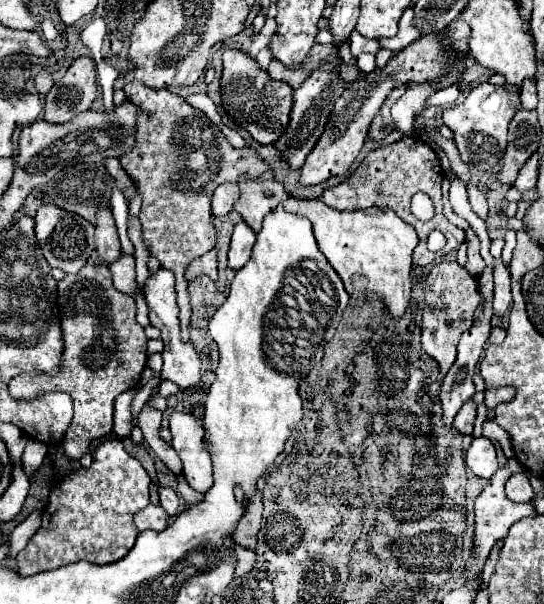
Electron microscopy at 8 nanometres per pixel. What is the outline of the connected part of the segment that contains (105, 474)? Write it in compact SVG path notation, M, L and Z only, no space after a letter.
M121 439L101 443L89 469L67 475L53 489L43 511L41 529L17 555L17 571L27 577L77 561L107 565L123 559L139 535L133 515L149 505L149 483L147 471L137 459L127 455Z

